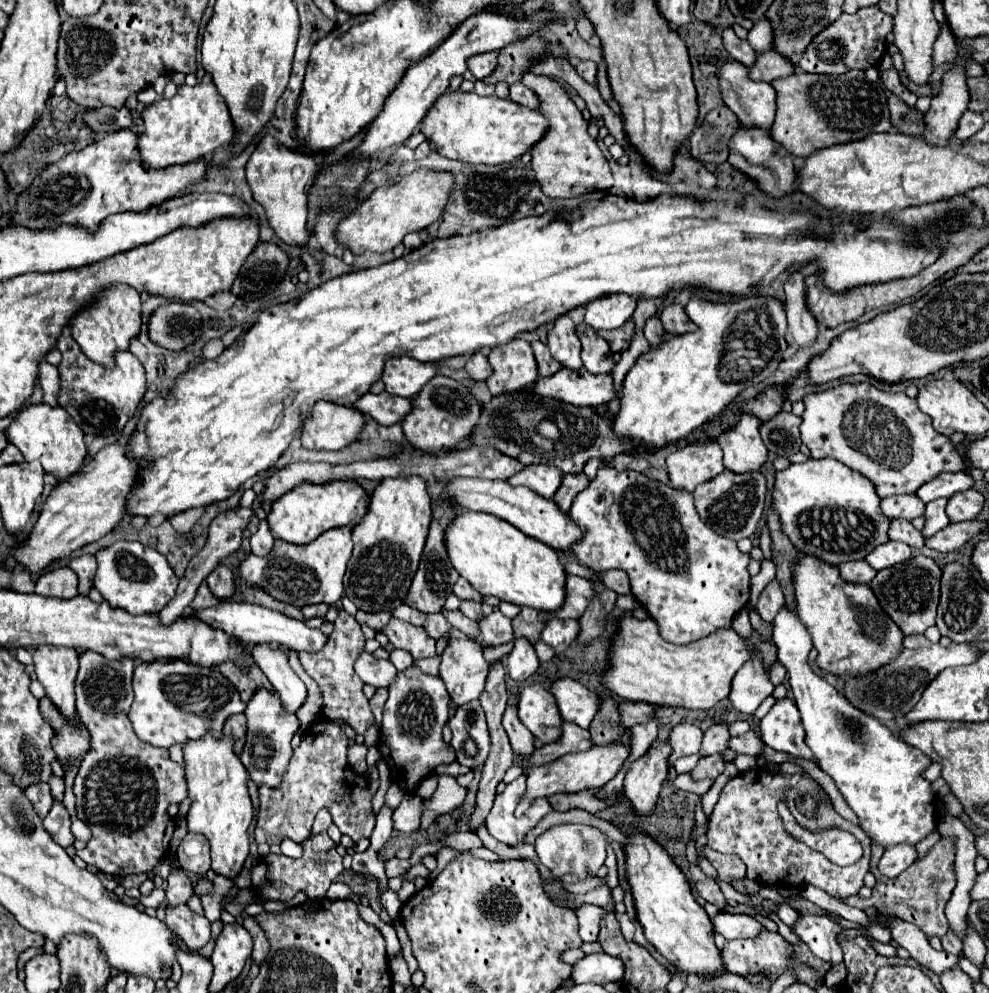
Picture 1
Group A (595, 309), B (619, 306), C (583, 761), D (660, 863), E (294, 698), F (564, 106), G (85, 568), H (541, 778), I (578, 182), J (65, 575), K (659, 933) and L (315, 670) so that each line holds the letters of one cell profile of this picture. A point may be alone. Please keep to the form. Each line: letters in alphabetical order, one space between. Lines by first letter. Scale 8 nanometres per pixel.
A B
C H
D K
E
F I
G
J
L

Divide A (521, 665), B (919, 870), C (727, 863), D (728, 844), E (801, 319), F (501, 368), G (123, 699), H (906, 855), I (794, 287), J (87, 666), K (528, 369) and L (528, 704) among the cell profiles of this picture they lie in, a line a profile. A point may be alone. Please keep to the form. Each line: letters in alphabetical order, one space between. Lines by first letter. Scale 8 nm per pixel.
A
B
C
D
E I
F K
G J
H
L

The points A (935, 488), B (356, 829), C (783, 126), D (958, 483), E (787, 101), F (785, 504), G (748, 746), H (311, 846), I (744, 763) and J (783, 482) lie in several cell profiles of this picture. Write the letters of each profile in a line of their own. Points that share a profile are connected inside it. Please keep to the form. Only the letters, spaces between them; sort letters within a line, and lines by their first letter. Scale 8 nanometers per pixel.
A D
B
C E
F J
G
H
I

